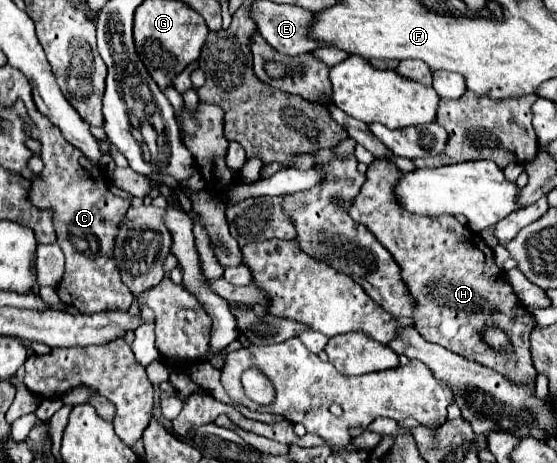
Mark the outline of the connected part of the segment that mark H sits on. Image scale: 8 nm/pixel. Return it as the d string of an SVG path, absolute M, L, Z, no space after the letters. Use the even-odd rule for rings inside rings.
M373 160L369 164L367 170L367 182L363 184L361 192L353 198L347 214L359 222L365 224L375 238L379 238L379 242L391 252L391 256L395 258L395 262L401 268L401 278L409 290L409 294L415 300L415 310L413 310L413 320L415 320L415 328L419 330L419 334L427 340L427 342L435 342L445 346L447 350L479 362L487 368L493 368L495 372L503 374L505 378L513 380L513 382L521 382L521 384L533 384L535 386L535 366L531 362L531 348L529 348L529 334L531 330L537 326L535 318L529 314L529 310L519 302L519 298L515 296L511 284L507 282L505 272L495 264L495 256L493 250L483 242L481 234L473 232L471 228L459 224L453 216L445 214L439 218L427 218L421 214L407 214L399 202L395 202L395 182L399 182L401 170L387 160ZM495 326L499 330L503 330L509 338L509 348L505 352L495 350L493 346L489 346L483 340L483 332L485 328Z

